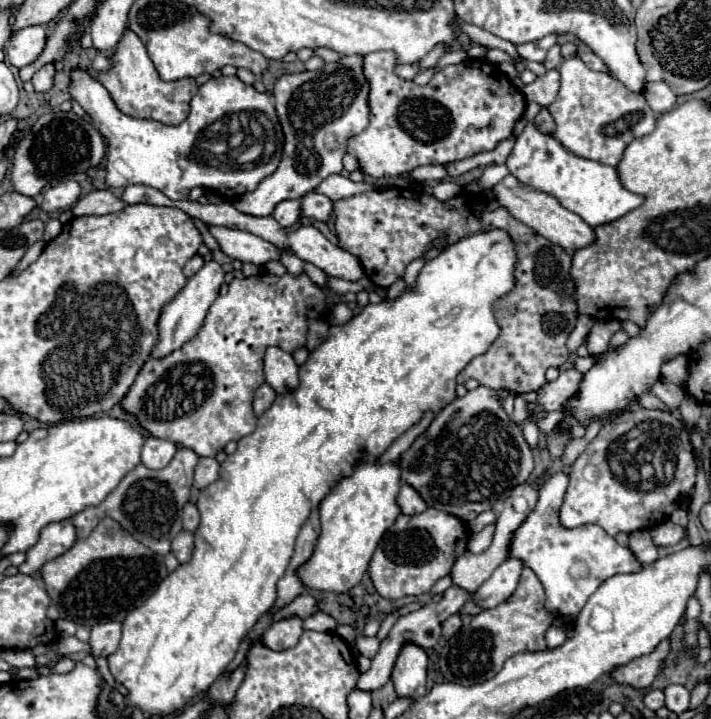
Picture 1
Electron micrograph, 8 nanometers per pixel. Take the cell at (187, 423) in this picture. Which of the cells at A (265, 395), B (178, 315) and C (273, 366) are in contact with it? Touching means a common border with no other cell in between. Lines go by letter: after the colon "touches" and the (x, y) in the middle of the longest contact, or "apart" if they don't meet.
A: touches (252, 399)
B: touches (188, 340)
C: touches (264, 356)

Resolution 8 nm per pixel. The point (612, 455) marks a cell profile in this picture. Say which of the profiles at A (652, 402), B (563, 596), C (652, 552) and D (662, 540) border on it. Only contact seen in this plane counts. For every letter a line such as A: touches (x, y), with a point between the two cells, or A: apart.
A: touches (651, 408)
B: touches (582, 524)
C: touches (637, 530)
D: touches (659, 523)

